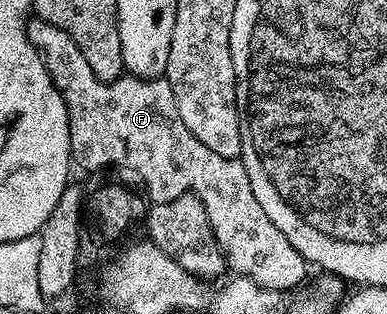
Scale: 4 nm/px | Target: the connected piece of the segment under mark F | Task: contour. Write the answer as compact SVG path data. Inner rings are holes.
M38 17L28 18L27 40L39 50L49 77L67 106L71 157L76 168L99 171L102 167L120 167L123 171L132 171L147 186L151 203L172 203L182 195L196 195L205 205L209 225L223 256L227 258L228 268L235 275L250 277L258 287L286 293L306 277L309 270L307 260L297 253L297 249L293 249L289 237L285 237L285 233L281 233L281 229L269 221L265 209L257 205L257 197L253 197L253 185L249 185L249 173L242 161L226 159L213 153L213 149L205 149L205 145L201 145L201 141L197 141L189 129L185 129L185 121L181 121L181 113L177 113L177 101L167 78L138 79L136 75L124 74L117 81L103 83L93 69L89 69L89 61L85 61L73 37L69 37L65 29L57 29L57 25L49 25Z

